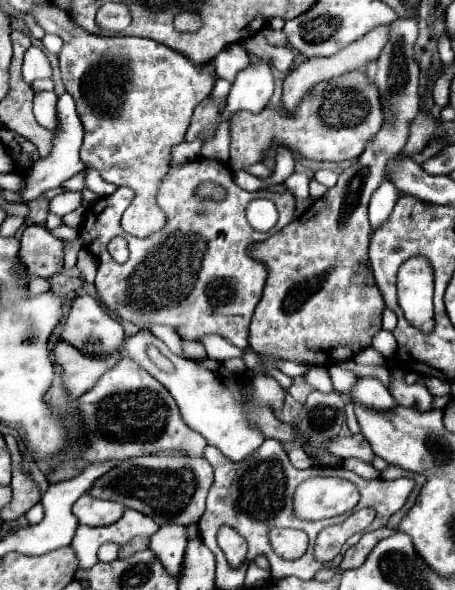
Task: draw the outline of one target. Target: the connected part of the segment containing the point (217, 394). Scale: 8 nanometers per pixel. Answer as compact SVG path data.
M140 331L126 339L126 355L132 357L142 369L146 369L152 377L156 377L170 391L170 395L176 399L176 405L180 409L184 423L190 429L204 435L204 439L210 445L218 447L228 459L232 459L236 463L246 459L250 453L254 453L262 445L262 441L266 439L264 433L246 415L254 407L268 407L272 413L282 409L286 391L278 385L278 381L274 381L268 375L258 375L258 377L236 375L230 369L226 369L222 361L208 359L208 357L194 361L194 359L178 357L170 351L168 351L168 357L174 365L174 373L166 373L166 371L160 371L148 359L146 347L150 343L152 343L152 333Z

